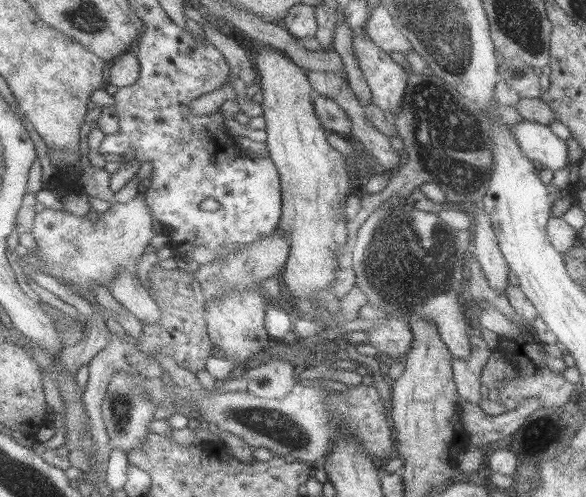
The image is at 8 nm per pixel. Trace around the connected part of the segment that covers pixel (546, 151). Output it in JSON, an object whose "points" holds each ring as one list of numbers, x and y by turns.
{"points":[[522,119,510,125,509,129,519,150,532,163,538,161,542,168,552,171,566,166,567,145,564,140,552,134,547,125]]}

